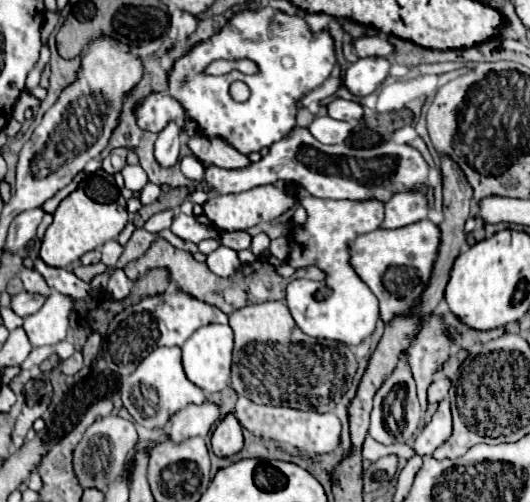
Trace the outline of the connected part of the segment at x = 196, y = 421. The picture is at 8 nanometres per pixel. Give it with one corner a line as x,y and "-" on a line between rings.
213,403
189,405
177,411
177,415
169,417
165,431
167,431
169,441
173,443
181,443
187,437
195,437
195,435
205,437
209,429
215,425
217,417
219,417
219,407

